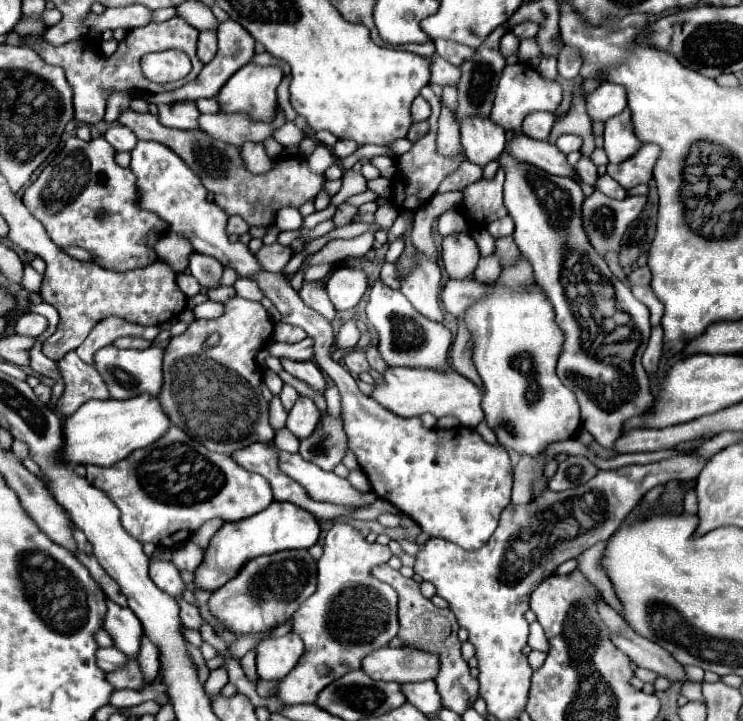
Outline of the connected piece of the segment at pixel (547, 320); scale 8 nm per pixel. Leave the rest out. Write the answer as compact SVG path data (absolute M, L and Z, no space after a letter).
M497 280L483 286L485 294L459 322L471 332L473 362L485 386L481 402L485 422L503 446L535 456L547 444L571 438L581 426L577 398L555 372L565 334L555 324L553 306L537 284L509 288Z

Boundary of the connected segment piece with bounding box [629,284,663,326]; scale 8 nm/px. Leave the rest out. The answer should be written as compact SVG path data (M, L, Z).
M629 284L633 296L637 300L641 300L649 310L651 310L651 324L657 326L661 322L661 316L663 316L663 304L655 298L651 286L635 286L635 284Z

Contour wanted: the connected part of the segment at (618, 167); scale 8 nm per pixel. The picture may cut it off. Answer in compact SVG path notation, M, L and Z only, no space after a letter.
M645 144L635 158L627 158L621 164L607 164L607 174L613 176L625 190L629 190L653 178L653 168L659 154L661 148L657 144Z

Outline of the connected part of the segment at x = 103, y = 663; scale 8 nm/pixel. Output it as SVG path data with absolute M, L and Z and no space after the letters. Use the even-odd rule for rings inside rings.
M115 646L97 650L97 664L103 672L115 672L115 670L123 668L127 662L129 662L129 658L121 650L117 650Z

